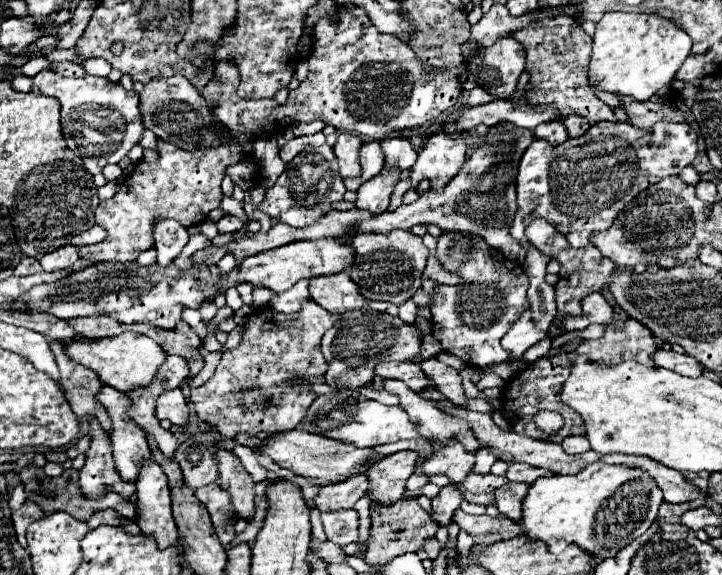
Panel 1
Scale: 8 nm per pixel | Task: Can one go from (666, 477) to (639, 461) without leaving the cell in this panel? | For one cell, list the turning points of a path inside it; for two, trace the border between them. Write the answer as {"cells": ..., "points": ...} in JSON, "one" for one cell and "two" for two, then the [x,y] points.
{"cells":"one","points":[[653,470]]}

